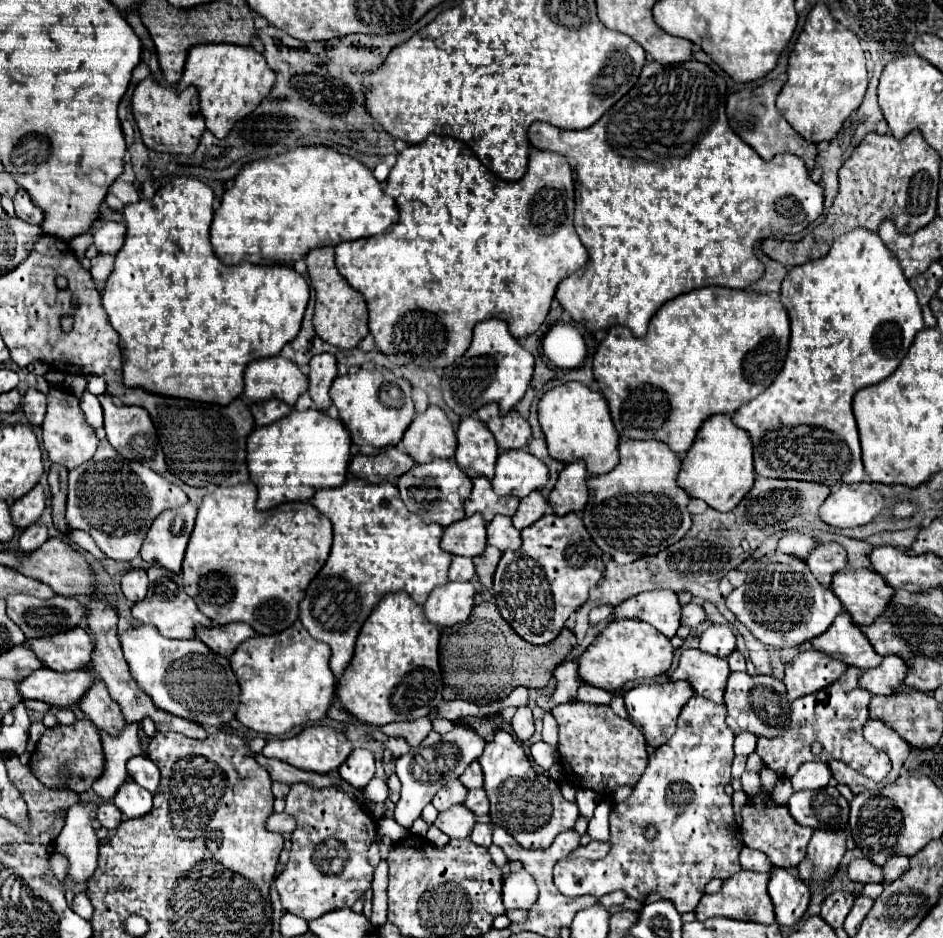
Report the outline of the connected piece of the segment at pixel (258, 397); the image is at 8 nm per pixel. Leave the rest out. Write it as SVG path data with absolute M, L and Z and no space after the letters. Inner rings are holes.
M280 355L252 361L244 371L244 381L244 395L252 403L280 399L294 405L308 389L308 377L298 369L298 365Z

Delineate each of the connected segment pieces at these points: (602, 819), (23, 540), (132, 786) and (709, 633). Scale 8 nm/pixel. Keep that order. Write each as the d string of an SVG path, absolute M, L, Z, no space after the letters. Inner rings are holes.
M602 801L596 811L594 811L594 817L590 819L588 823L588 835L594 839L594 841L608 841L610 833L608 833L608 815L612 811L612 805L608 801Z
M36 521L36 523L32 523L30 527L26 527L22 531L22 535L20 535L20 551L22 553L30 553L30 551L38 549L46 539L48 539L46 525Z
M126 781L116 797L114 797L114 805L128 817L128 819L134 819L134 817L142 817L146 815L150 809L152 809L152 793L142 789L138 783L134 781Z
M710 625L700 637L700 651L728 657L736 649L736 637L728 625Z

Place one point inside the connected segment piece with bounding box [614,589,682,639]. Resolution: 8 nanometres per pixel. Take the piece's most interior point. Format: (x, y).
(661, 609)

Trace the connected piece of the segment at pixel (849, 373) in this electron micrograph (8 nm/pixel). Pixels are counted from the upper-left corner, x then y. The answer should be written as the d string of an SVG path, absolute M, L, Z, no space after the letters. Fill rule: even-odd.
M854 229L850 233L840 235L832 244L832 249L826 257L806 263L802 267L790 269L784 283L782 283L782 295L780 295L782 305L788 311L790 317L790 351L788 357L784 361L782 371L778 373L776 381L758 397L754 397L752 401L748 401L746 405L742 405L736 413L734 413L734 425L740 429L746 429L750 439L752 439L752 447L754 447L754 471L756 475L762 477L770 477L770 479L796 479L796 481L814 481L814 483L824 483L824 485L836 485L836 483L862 483L864 481L864 465L862 465L862 455L860 455L860 441L858 441L858 429L856 429L856 421L852 415L852 397L856 391L860 391L862 387L870 387L876 385L880 381L884 381L886 377L890 377L896 367L900 365L900 361L904 359L904 355L908 353L914 337L918 331L924 329L924 321L922 321L922 311L918 311L918 299L916 293L912 291L912 287L908 285L908 279L904 277L898 261L894 261L892 253L886 249L886 245L882 245L882 239L878 237L878 233L870 233L866 229Z

